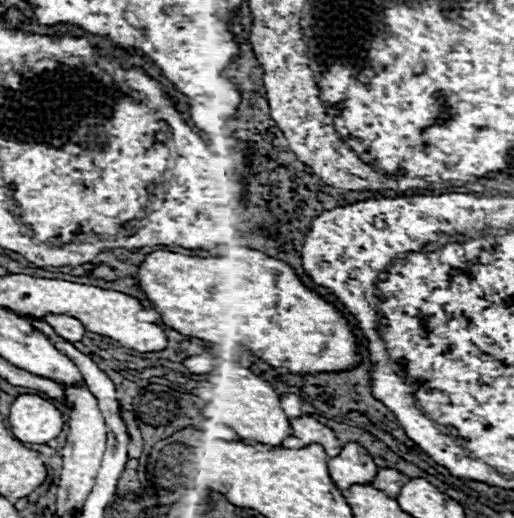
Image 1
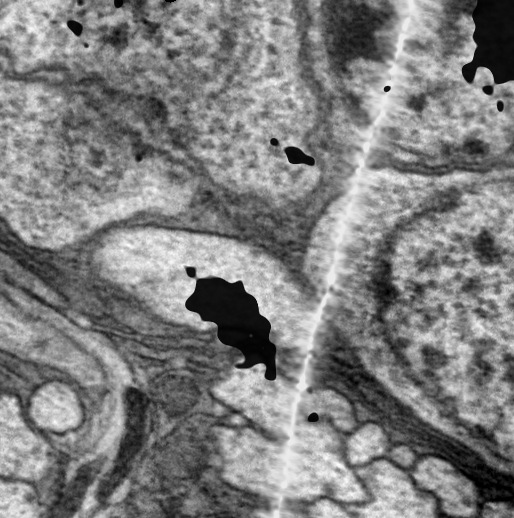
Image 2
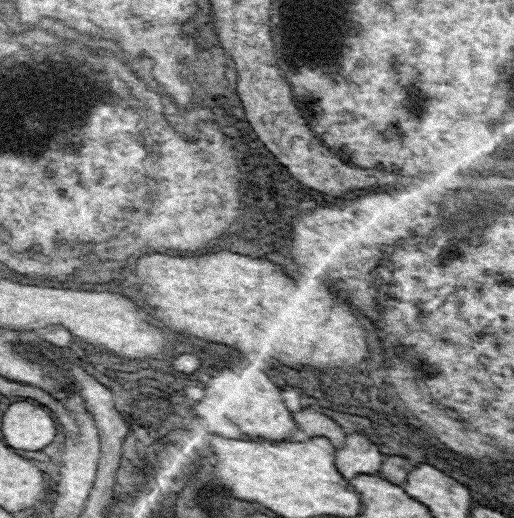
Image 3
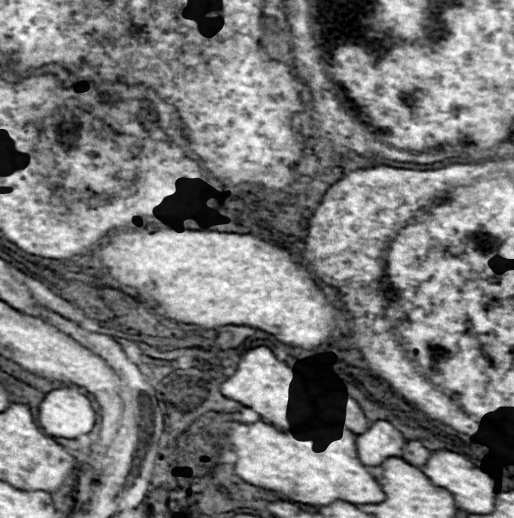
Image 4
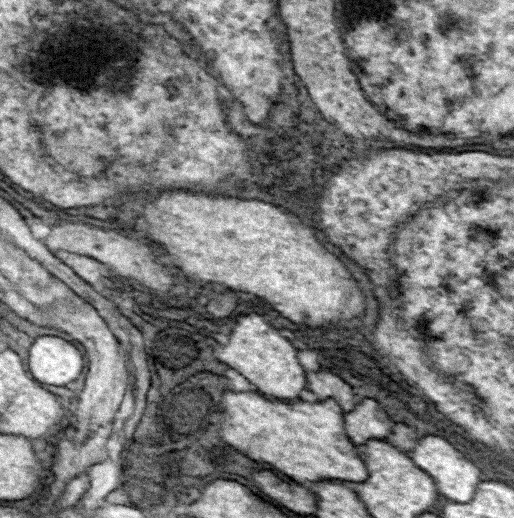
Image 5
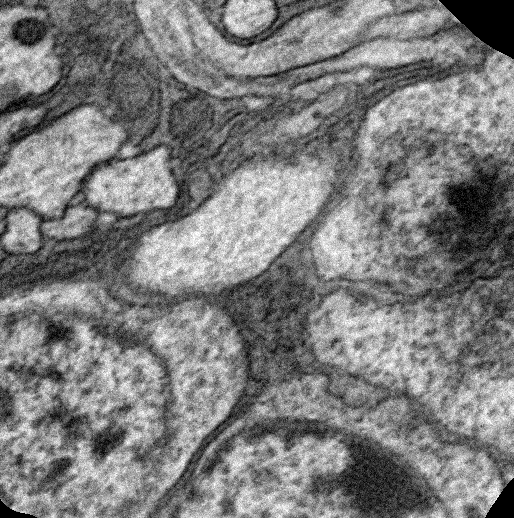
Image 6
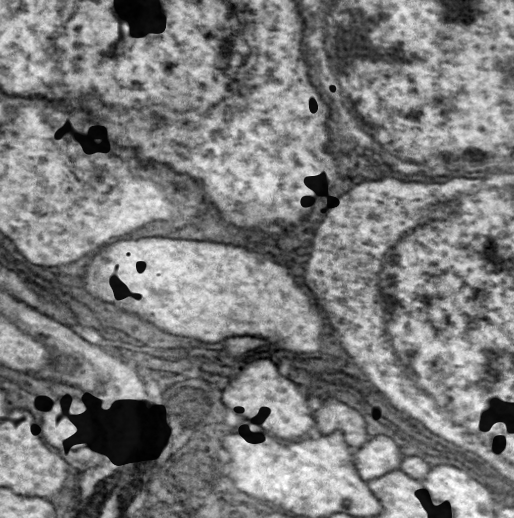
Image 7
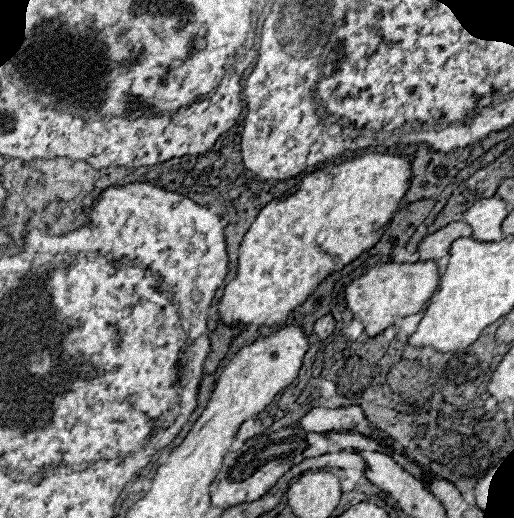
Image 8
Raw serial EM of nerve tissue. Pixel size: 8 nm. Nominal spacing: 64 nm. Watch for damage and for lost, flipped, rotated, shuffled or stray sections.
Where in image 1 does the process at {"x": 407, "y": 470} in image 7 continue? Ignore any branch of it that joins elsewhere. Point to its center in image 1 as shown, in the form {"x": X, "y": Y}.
{"x": 388, "y": 481}

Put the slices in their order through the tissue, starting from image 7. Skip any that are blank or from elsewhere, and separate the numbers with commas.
7, 2, 4, 6, 5, 1, 3, 8

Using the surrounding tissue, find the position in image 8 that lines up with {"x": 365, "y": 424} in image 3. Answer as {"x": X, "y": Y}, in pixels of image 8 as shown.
{"x": 457, "y": 200}

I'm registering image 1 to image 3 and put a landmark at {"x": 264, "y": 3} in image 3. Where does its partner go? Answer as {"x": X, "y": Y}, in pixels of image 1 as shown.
{"x": 297, "y": 1}

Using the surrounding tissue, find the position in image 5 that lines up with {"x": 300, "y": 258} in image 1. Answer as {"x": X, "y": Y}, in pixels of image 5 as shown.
{"x": 322, "y": 214}

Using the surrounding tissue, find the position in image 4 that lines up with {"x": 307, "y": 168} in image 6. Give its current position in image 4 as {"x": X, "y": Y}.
{"x": 147, "y": 268}

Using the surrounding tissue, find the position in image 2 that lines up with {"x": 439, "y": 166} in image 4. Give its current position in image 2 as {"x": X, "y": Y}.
{"x": 445, "y": 171}

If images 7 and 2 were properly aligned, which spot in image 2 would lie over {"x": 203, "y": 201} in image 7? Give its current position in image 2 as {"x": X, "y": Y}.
{"x": 199, "y": 191}

